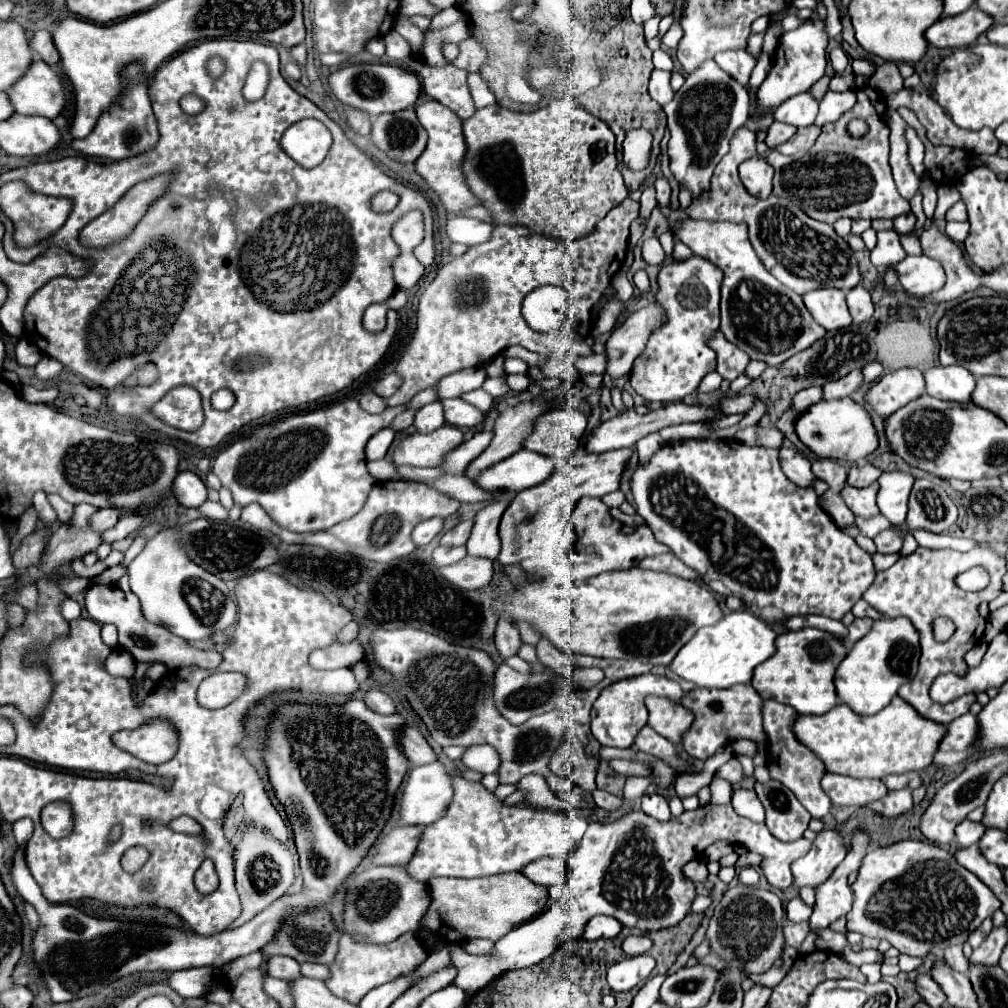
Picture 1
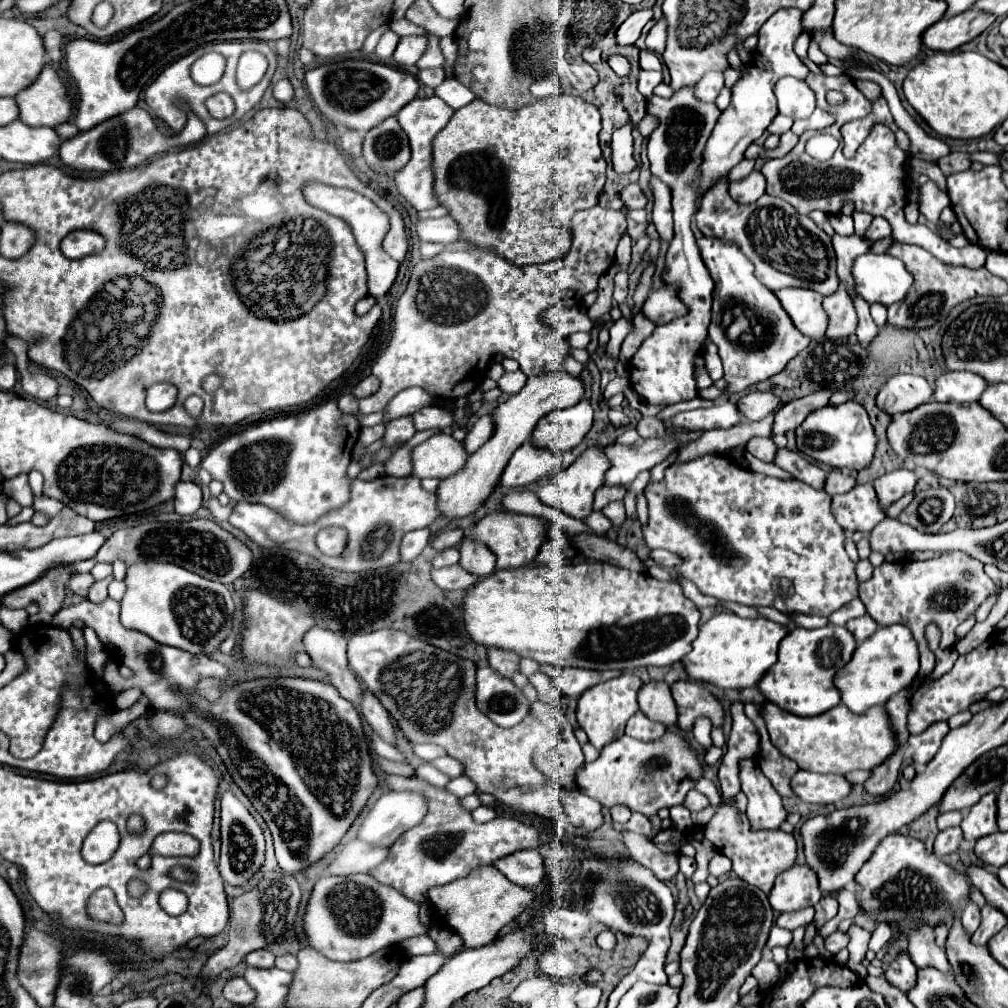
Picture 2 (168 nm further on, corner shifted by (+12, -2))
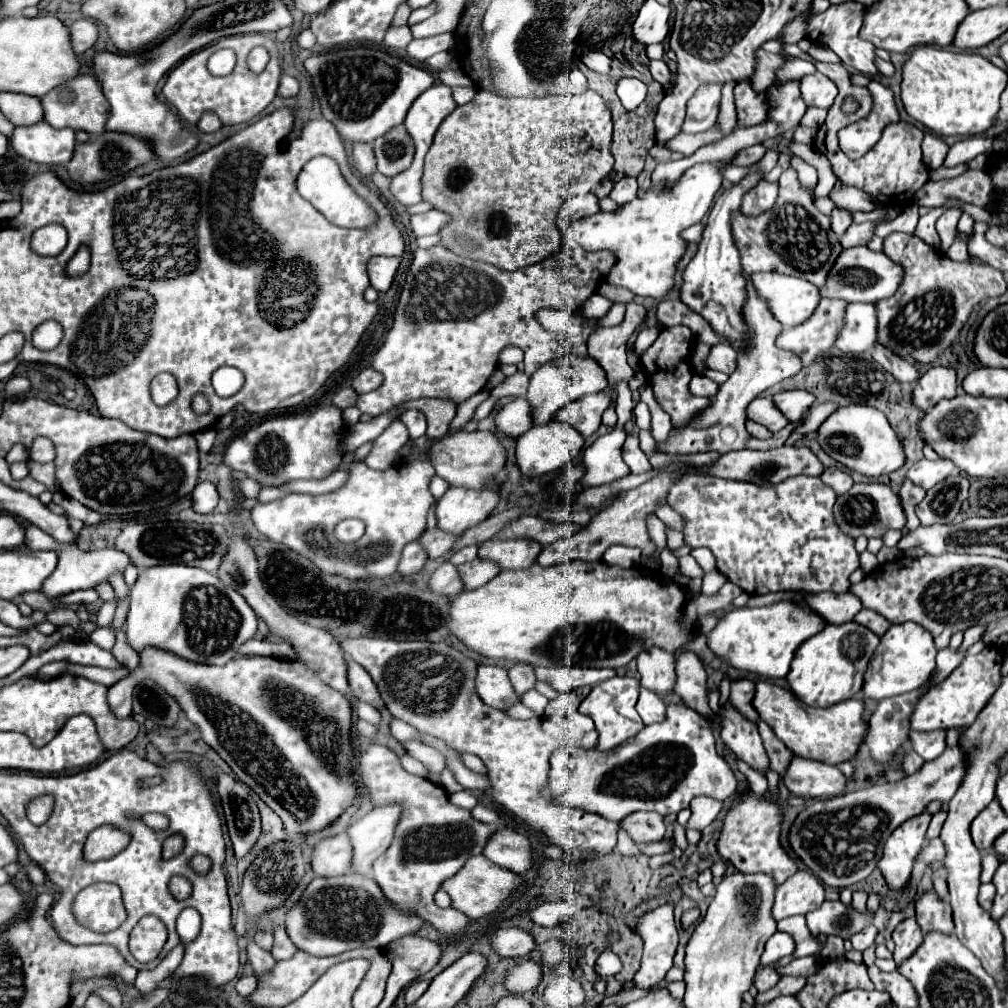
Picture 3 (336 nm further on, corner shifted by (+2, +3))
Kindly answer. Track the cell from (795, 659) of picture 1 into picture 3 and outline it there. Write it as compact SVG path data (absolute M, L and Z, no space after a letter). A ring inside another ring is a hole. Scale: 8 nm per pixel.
M856 621L826 625L818 635L812 635L812 639L798 647L790 673L786 675L790 691L810 707L830 707L856 697L856 693L862 689L862 675L878 643L880 637Z

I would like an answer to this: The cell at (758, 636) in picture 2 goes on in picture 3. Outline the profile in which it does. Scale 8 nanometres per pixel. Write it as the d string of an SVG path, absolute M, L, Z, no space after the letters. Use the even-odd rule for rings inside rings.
M776 603L770 607L754 609L742 607L722 615L716 627L706 635L706 643L710 651L724 659L730 667L744 673L776 679L788 675L794 651L800 647L800 643L824 629L824 625L826 623L810 607L800 607L794 603Z

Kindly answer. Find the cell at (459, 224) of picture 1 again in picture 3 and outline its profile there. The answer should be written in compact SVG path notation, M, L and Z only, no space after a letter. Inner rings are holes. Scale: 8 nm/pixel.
M438 209L420 213L420 215L412 215L412 231L416 237L440 233L448 223L450 223L450 215L446 215L444 211L438 211Z

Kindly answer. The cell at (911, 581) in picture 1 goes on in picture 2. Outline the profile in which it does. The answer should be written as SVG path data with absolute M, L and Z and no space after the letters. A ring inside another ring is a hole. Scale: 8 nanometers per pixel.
M950 552L940 554L930 560L904 560L902 562L884 562L882 566L874 568L874 574L870 580L860 584L860 600L866 606L866 612L876 620L878 626L892 626L892 624L904 624L914 634L914 640L920 648L920 674L926 678L934 668L934 652L930 650L924 630L932 622L940 628L940 650L950 648L956 644L954 630L958 624L962 624L966 618L970 618L978 606L990 598L992 594L998 594L1000 588L988 578L984 572L984 566L970 558L964 552Z

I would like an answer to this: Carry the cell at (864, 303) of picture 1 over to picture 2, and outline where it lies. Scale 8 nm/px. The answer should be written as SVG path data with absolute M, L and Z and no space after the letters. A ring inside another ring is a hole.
M838 290L836 294L830 294L824 298L824 310L828 314L828 328L826 328L826 338L828 340L838 340L854 334L858 316L852 304L852 298L848 296L846 290Z

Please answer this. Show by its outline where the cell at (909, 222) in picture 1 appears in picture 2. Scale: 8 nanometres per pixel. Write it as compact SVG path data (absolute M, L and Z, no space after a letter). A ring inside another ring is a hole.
M876 216L876 218L872 220L872 224L868 226L868 232L864 232L864 238L876 242L876 240L880 240L880 238L888 238L890 232L892 232L892 228L890 228L888 220L884 220L882 216Z

